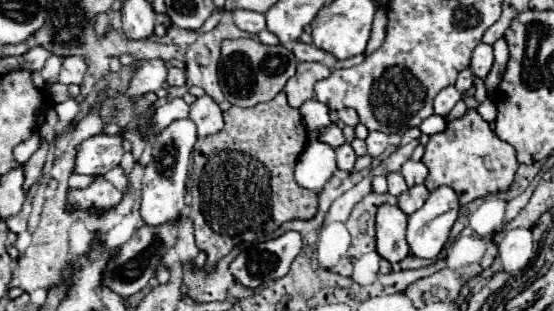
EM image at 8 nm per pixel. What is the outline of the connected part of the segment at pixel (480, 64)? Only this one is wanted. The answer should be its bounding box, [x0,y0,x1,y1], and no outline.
[470,44,494,78]

